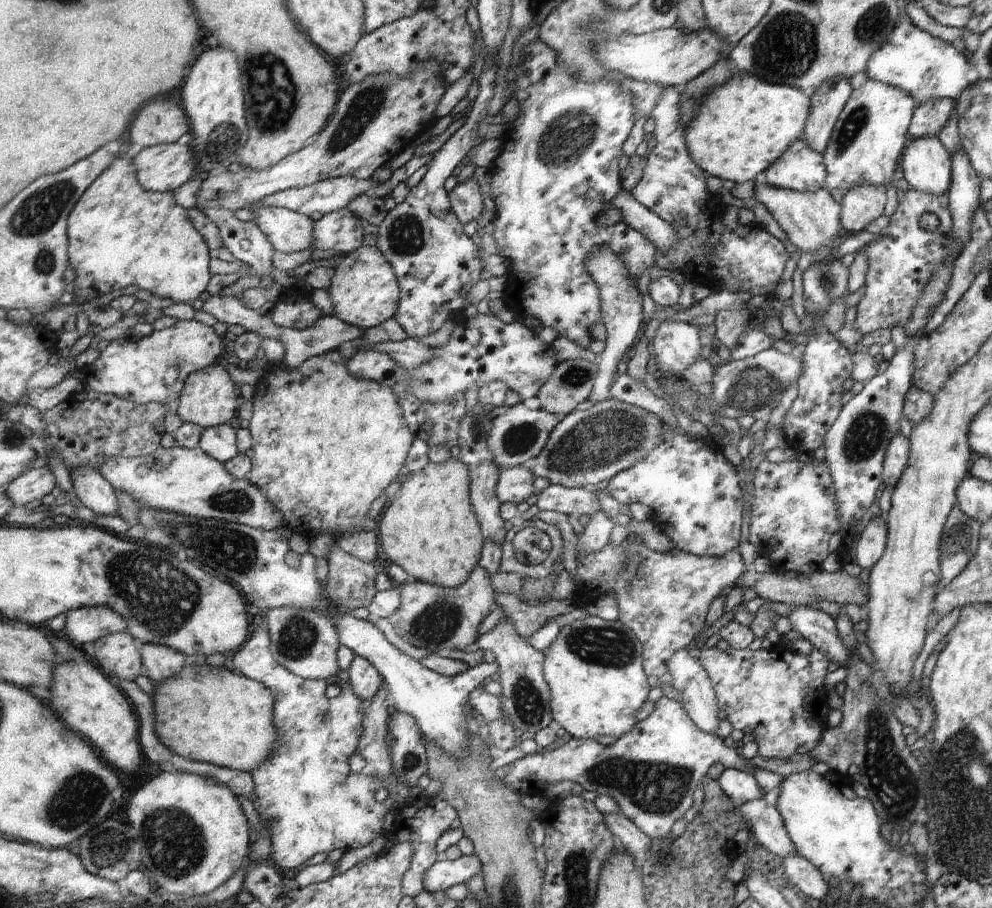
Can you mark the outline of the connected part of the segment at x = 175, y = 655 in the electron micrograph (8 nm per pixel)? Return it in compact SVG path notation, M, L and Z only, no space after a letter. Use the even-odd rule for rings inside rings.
M140 644L148 676L156 682L178 676L186 663L186 654L164 644Z

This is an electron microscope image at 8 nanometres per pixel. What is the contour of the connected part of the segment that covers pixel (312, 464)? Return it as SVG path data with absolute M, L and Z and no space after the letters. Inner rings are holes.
M339 350L310 358L296 370L285 367L283 362L270 362L253 400L254 418L248 428L255 438L255 453L248 479L262 486L274 506L284 512L294 532L308 538L332 534L337 542L338 537L350 532L373 530L376 520L370 516L370 510L402 474L417 438L394 388L376 380L356 378L348 362L350 359L343 358Z

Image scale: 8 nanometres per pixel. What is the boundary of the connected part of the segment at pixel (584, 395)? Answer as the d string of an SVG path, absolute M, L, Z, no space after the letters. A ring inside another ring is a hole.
M581 358L564 361L558 366L558 370L554 372L554 376L550 378L550 382L542 388L542 392L537 396L542 403L542 409L552 414L569 415L582 407L586 407L592 394L594 394L598 376L600 376L598 361L590 362Z

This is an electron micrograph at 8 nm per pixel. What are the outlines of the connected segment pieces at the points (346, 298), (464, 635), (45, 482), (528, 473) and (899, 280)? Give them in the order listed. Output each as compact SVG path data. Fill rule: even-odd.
M364 246L340 260L329 290L338 317L365 330L384 324L401 309L402 288L397 271L380 247Z
M480 565L474 570L470 580L458 588L446 588L430 582L410 579L402 589L402 608L393 619L397 629L411 643L429 654L444 650L468 650L480 635L482 622L495 608L496 594L492 586L492 574Z
M47 464L39 469L29 470L20 478L16 478L8 487L8 496L12 496L17 506L24 507L34 500L42 500L52 494L58 483Z
M526 466L502 469L502 478L498 484L498 498L503 504L526 502L530 496L536 495L534 482L537 478L534 470Z
M910 188L890 218L889 234L880 236L878 242L873 241L864 246L867 248L865 255L869 261L864 290L866 294L856 306L857 316L853 323L862 337L878 329L903 327L910 319L912 308L922 295L935 268L951 253L953 223L948 206L947 194L934 197ZM926 213L935 214L940 221L934 232L926 231L920 226L920 218Z

